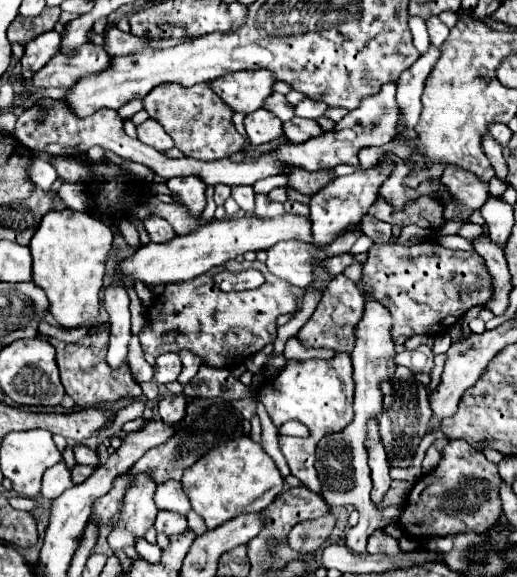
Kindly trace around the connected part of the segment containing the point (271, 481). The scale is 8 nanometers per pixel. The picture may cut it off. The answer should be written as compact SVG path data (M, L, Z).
M242 436L208 450L198 462L186 468L182 486L192 508L204 518L208 530L214 530L238 514L264 510L284 490L284 478L260 444L250 436Z

